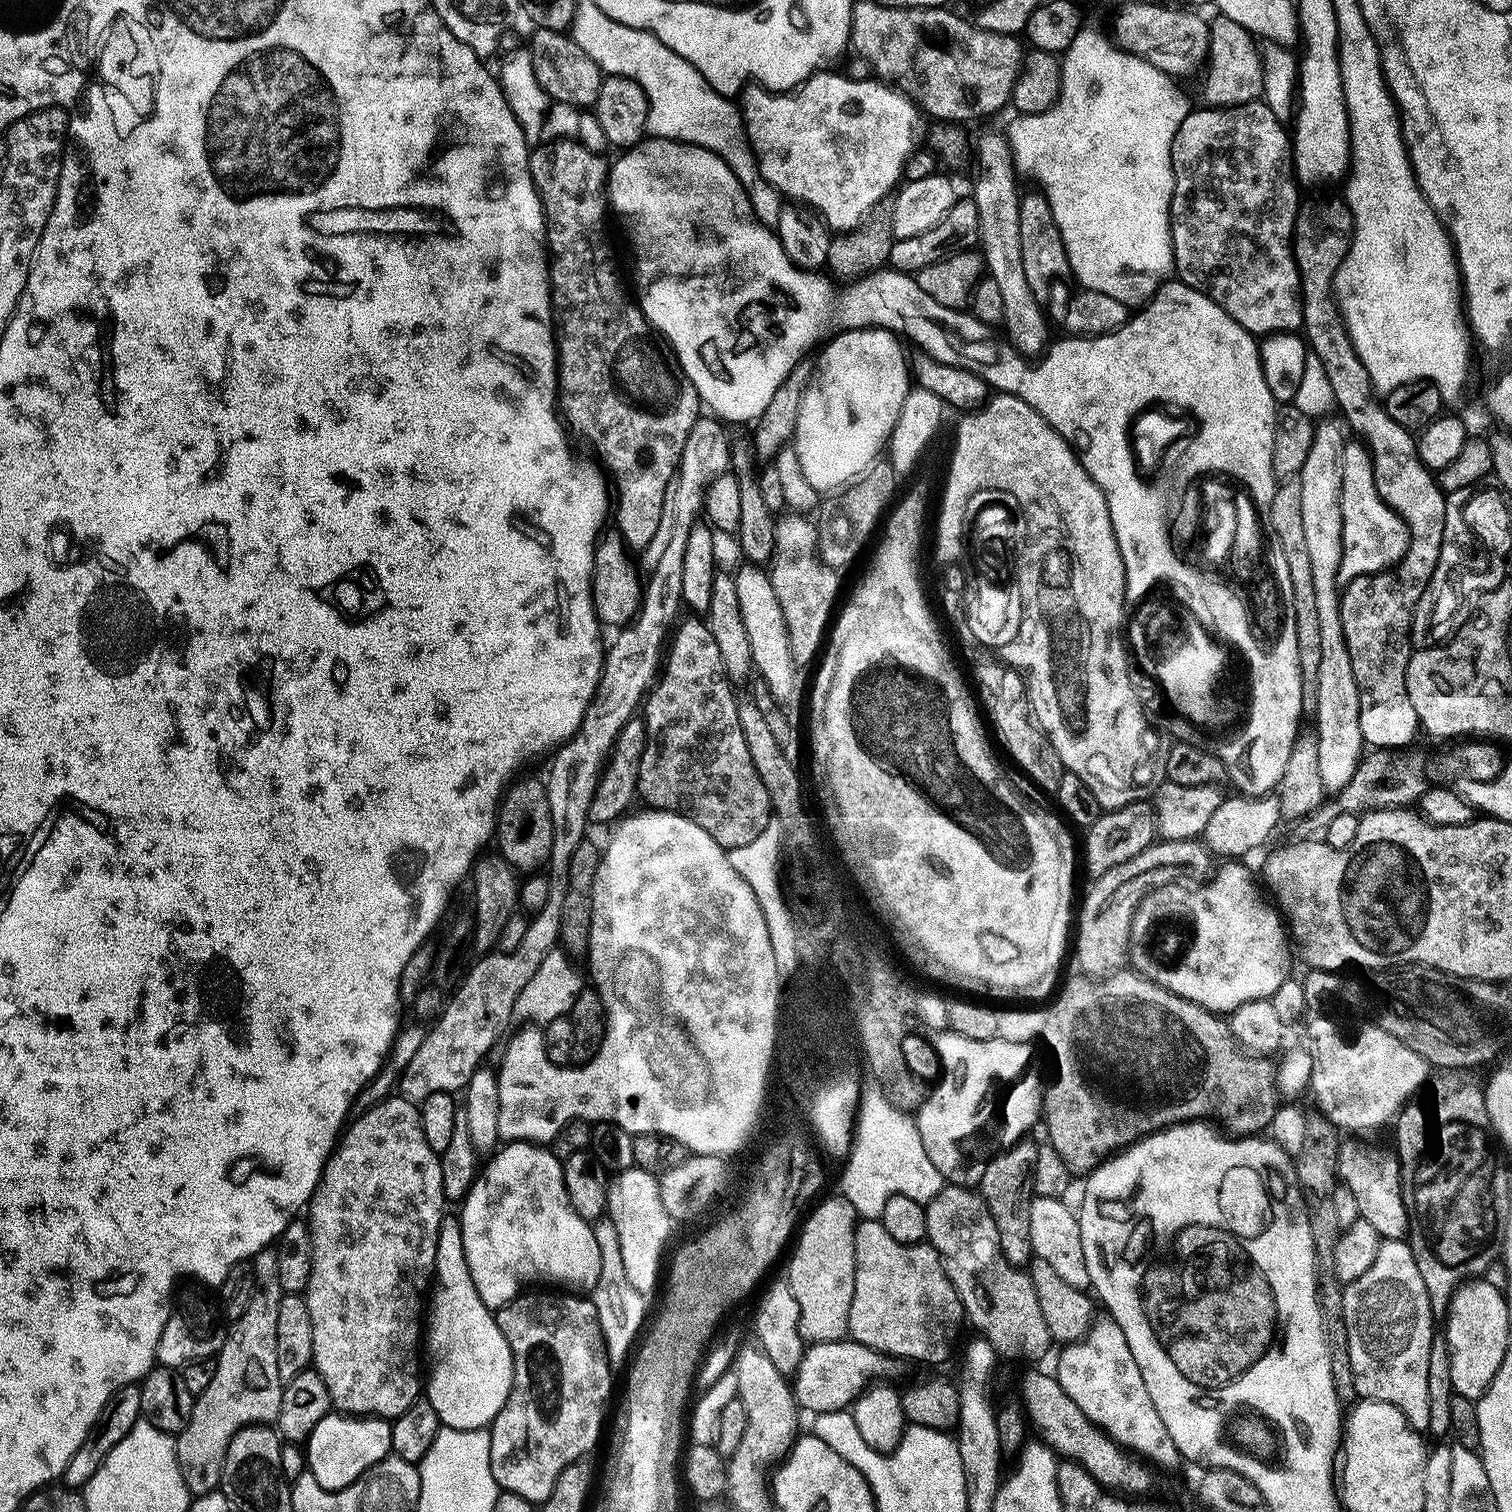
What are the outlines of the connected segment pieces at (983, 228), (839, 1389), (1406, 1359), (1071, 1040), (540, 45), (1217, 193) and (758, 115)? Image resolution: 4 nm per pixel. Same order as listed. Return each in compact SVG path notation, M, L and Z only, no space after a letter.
M988 132L975 145L974 160L980 163L980 177L976 180L974 199L978 206L980 218L979 247L986 265L987 275L998 282L1004 299L1006 314L1002 325L1007 339L1013 348L1022 356L1029 358L1043 357L1050 347L1048 340L1048 320L1044 317L1045 305L1034 298L1030 282L1026 278L1026 269L1022 263L1022 233L1020 201L1022 191L1016 185L1018 173L1012 160L1012 147L1008 144L1007 135Z
M848 1338L841 1340L839 1344L813 1344L805 1351L800 1369L794 1377L796 1403L805 1413L843 1412L851 1409L852 1405L877 1382L896 1382L892 1380L899 1378L900 1367L902 1364L899 1359L883 1356L882 1353L870 1350L866 1346L852 1343Z
M1384 1240L1378 1250L1378 1258L1374 1258L1374 1266L1370 1266L1370 1270L1366 1270L1366 1274L1362 1274L1362 1278L1358 1278L1358 1282L1345 1287L1344 1298L1346 1327L1349 1330L1350 1340L1350 1359L1353 1362L1353 1370L1356 1375L1358 1396L1366 1400L1386 1402L1390 1406L1402 1410L1402 1414L1406 1414L1406 1418L1415 1432L1427 1433L1430 1426L1430 1382L1428 1381L1430 1378L1430 1350L1438 1338L1438 1332L1436 1332L1438 1318L1432 1309L1430 1294L1426 1290L1426 1282L1422 1282L1422 1273L1418 1270L1418 1262L1412 1253L1411 1243L1404 1240Z
M1121 970L1115 975L1103 978L1093 978L1085 974L1077 975L1064 989L1062 989L1063 987L1059 989L1060 997L1053 1002L1052 1009L1049 1010L1048 1017L1044 1020L1044 1044L1052 1051L1052 1060L1056 1063L1056 1077L1053 1078L1052 1085L1049 1083L1046 1088L1046 1124L1048 1120L1049 1136L1047 1139L1069 1166L1073 1177L1087 1178L1091 1176L1105 1160L1123 1152L1126 1148L1131 1148L1145 1136L1151 1136L1153 1132L1162 1132L1165 1128L1172 1128L1176 1124L1213 1120L1236 1138L1256 1138L1271 1129L1275 1115L1282 1107L1282 1097L1277 1084L1277 1065L1271 1059L1246 1052L1236 1040L1231 1023L1223 1015L1210 1012L1204 1007L1196 1006L1194 1002L1190 1002L1186 998L1177 996L1172 996L1169 999L1167 1008L1162 1001L1156 1000L1156 998L1165 999L1167 997L1168 993L1165 989L1135 970Z
M537 29L534 33L530 43L534 70L549 99L557 104L573 106L576 110L595 107L604 81L604 73L597 63L567 33L544 29Z
M1257 102L1257 103L1255 103L1255 104L1243 104L1243 105L1242 105L1242 106L1238 106L1238 107L1237 107L1237 108L1208 108L1208 109L1207 109L1207 110L1203 110L1203 111L1204 111L1204 112L1196 112L1196 110L1192 110L1192 111L1189 111L1189 113L1188 113L1188 117L1187 117L1187 118L1186 118L1186 122L1182 122L1182 126L1181 126L1181 127L1180 127L1180 129L1179 129L1179 130L1178 130L1178 134L1177 134L1177 135L1176 135L1176 137L1175 137L1175 138L1174 138L1174 146L1173 146L1173 147L1172 147L1172 165L1173 165L1173 166L1174 166L1174 194L1173 194L1173 195L1172 195L1172 249L1173 249L1173 250L1174 250L1174 254L1175 254L1175 255L1176 255L1176 266L1175 266L1175 269L1174 269L1174 272L1175 272L1175 275L1176 275L1176 276L1177 276L1177 277L1178 277L1178 280L1179 280L1179 283L1181 283L1181 284L1185 284L1185 285L1186 285L1186 286L1190 286L1190 287L1191 287L1191 288L1193 288L1193 289L1194 289L1194 290L1198 290L1198 291L1199 291L1199 292L1201 292L1201 293L1202 293L1202 294L1206 294L1206 295L1207 295L1207 296L1209 296L1209 297L1210 297L1210 299L1212 299L1212 300L1213 300L1213 302L1215 302L1215 304L1217 304L1217 305L1218 305L1218 306L1222 306L1222 310L1226 310L1226 314L1230 314L1230 318L1234 318L1234 322L1238 322L1238 326L1242 326L1242 327L1243 327L1243 328L1245 328L1245 329L1246 329L1246 331L1247 331L1247 332L1249 332L1249 334L1251 334L1251 336L1254 336L1254 337L1257 337L1257 338L1267 338L1267 337L1270 337L1270 336L1286 336L1286 335L1289 335L1289 334L1296 334L1296 333L1299 333L1299 332L1300 332L1300 331L1301 331L1301 329L1303 329L1303 327L1304 327L1304 295L1303 295L1303 294L1302 294L1302 282L1301 282L1301 281L1300 281L1300 271L1299 271L1299 270L1298 270L1298 262L1297 262L1297 261L1296 261L1296 246L1295 246L1295 242L1296 242L1296 223L1297 223L1297 222L1298 222L1298 214L1299 214L1299 213L1300 213L1300 205L1301 205L1301 203L1302 203L1302 195L1301 195L1301 196L1300 196L1300 192L1302 192L1302 188L1301 188L1301 185L1300 185L1300 184L1299 184L1299 183L1298 183L1298 181L1297 181L1297 177L1296 177L1296 168L1295 168L1295 158L1294 158L1294 156L1293 156L1293 137L1292 137L1292 136L1291 136L1291 135L1289 135L1289 133L1288 133L1288 132L1287 132L1287 134L1286 134L1286 133L1284 133L1284 128L1286 128L1286 124L1285 124L1285 121L1283 121L1283 120L1280 120L1280 119L1279 119L1279 118L1278 118L1278 117L1276 117L1276 115L1275 115L1275 114L1274 114L1274 110L1270 110L1270 109L1269 109L1269 108L1268 108L1268 105L1267 105L1267 104L1265 104L1265 103L1263 103L1263 102Z
M832 70L817 72L805 84L792 89L790 92L769 92L767 88L761 88L759 84L751 83L739 97L738 107L741 116L744 117L744 128L748 132L748 142L752 145L753 154L756 155L756 165L759 166L765 182L770 187L775 188L781 197L788 199L789 196L790 199L797 200L798 203L805 204L808 208L813 208L821 216L819 219L833 233L847 234L853 232L867 216L871 216L873 212L877 211L883 205L880 203L888 195L891 197L901 187L902 181L905 179L904 170L907 168L909 160L918 151L916 135L920 132L920 116L922 117L922 112L912 97L907 96L900 89L892 87L891 84L883 83L876 78L854 80L847 74L835 76L834 73L835 71Z

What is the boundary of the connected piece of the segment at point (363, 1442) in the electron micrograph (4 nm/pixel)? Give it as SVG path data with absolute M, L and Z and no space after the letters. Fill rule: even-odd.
M343 1414L327 1416L322 1422L318 1422L318 1428L306 1445L306 1468L314 1478L318 1478L318 1486L322 1490L341 1492L346 1490L354 1482L361 1480L374 1466L393 1455L392 1451L392 1424L379 1418L357 1418Z

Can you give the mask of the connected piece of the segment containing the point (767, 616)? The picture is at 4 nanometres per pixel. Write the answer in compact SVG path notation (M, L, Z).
M760 566L745 567L741 572L737 571L735 577L738 602L742 602L742 618L746 622L746 634L750 634L752 663L755 671L764 675L764 680L772 691L771 699L780 708L792 710L800 700L800 676L796 673L794 651L788 637L782 606L779 605L778 594L774 594L771 575Z

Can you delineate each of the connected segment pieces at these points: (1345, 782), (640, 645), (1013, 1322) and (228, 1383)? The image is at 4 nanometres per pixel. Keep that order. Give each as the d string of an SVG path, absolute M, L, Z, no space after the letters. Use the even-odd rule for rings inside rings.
M1321 423L1316 430L1316 437L1314 438L1314 446L1310 446L1310 458L1306 458L1306 466L1300 471L1298 479L1302 482L1302 526L1306 529L1306 550L1310 550L1310 566L1314 570L1314 584L1310 591L1310 600L1316 603L1316 613L1314 619L1319 623L1319 629L1322 634L1322 666L1319 667L1319 699L1318 699L1318 712L1315 716L1315 725L1318 724L1318 735L1320 737L1320 757L1322 758L1322 782L1326 786L1326 790L1330 794L1341 794L1348 786L1350 786L1353 778L1360 770L1362 761L1366 756L1366 745L1364 742L1364 735L1362 734L1362 702L1358 694L1358 678L1354 678L1354 666L1350 662L1350 650L1348 649L1348 642L1346 634L1343 632L1343 614L1341 612L1341 597L1342 585L1339 582L1339 567L1342 566L1342 460L1344 458L1344 445L1346 437L1344 437L1345 429L1339 428L1336 424Z
M702 418L694 426L694 430L686 442L684 459L680 466L678 479L674 484L674 495L670 500L670 528L672 524L672 533L668 536L668 545L661 550L660 557L656 560L652 581L649 584L647 581L646 587L643 589L643 603L640 606L639 615L617 635L621 636L617 638L616 645L613 648L611 645L607 649L604 671L600 674L600 685L596 688L596 696L592 699L591 706L588 707L588 713L584 716L582 726L576 731L575 736L555 753L557 756L556 761L552 764L552 773L549 774L548 778L546 777L554 830L553 854L550 863L550 875L548 876L550 899L546 902L543 910L531 917L526 930L526 938L522 938L522 946L518 946L516 950L507 954L488 954L480 958L480 961L473 966L472 973L465 978L464 985L457 990L456 997L447 1001L446 1007L440 1013L438 1023L435 1025L437 1028L428 1032L426 1042L422 1042L422 1050L418 1050L418 1055L412 1059L410 1066L406 1066L403 1076L400 1078L398 1092L405 1100L423 1102L426 1098L430 1098L430 1094L442 1094L443 1092L460 1094L467 1089L468 1084L474 1078L474 1074L487 1061L484 1059L487 1058L488 1051L500 1039L502 1039L501 1041L505 1039L504 1031L511 1024L514 1024L516 1003L522 990L526 990L526 986L530 986L534 974L538 974L538 970L542 970L542 962L546 962L549 954L557 951L558 945L561 943L562 912L566 901L567 887L570 886L568 875L570 874L571 858L573 858L575 850L589 835L587 832L588 828L590 829L592 800L596 797L596 789L600 786L600 777L611 757L613 748L616 746L617 738L641 711L646 695L657 679L658 669L662 664L662 651L668 636L668 633L666 634L668 626L675 620L684 604L683 575L685 573L686 546L692 528L705 515L705 500L708 489L720 476L732 472L733 441L728 440L728 432L723 427L727 428L716 418Z
M945 1186L933 1201L926 1205L928 1210L927 1243L940 1256L942 1266L954 1286L958 1290L958 1298L964 1307L964 1315L969 1325L977 1328L979 1335L992 1343L992 1348L1001 1357L1022 1356L1028 1360L1040 1360L1051 1348L1054 1341L1046 1326L1046 1318L1042 1318L1042 1306L1038 1306L1038 1290L1034 1290L1031 1275L1024 1268L1016 1268L1002 1254L1002 1246L998 1238L998 1222L994 1222L994 1214L990 1214L990 1206L986 1206L984 1197L979 1191L968 1186Z
M275 1247L255 1256L256 1289L246 1314L231 1325L224 1349L216 1360L214 1382L206 1394L196 1397L190 1426L175 1437L178 1466L193 1497L213 1495L220 1488L230 1442L243 1428L254 1424L275 1425L282 1410L285 1381L278 1374L278 1309L285 1296L278 1274L279 1254Z

